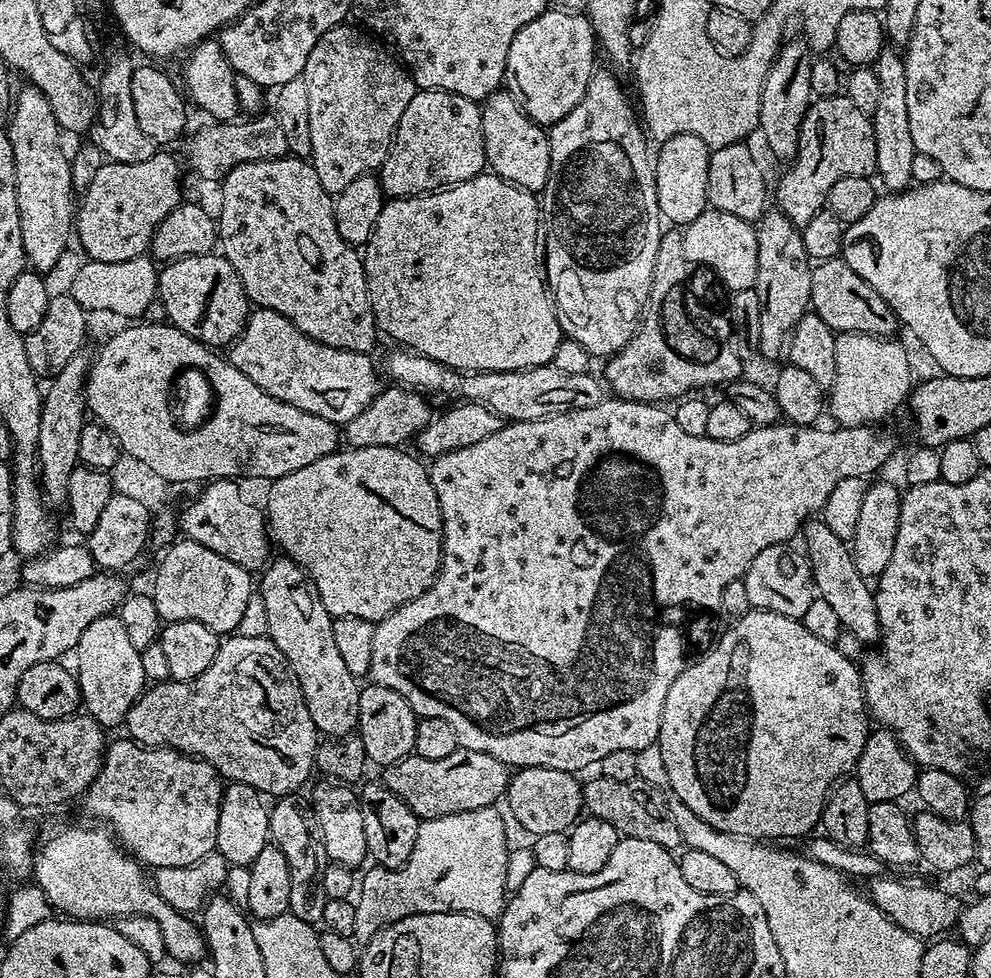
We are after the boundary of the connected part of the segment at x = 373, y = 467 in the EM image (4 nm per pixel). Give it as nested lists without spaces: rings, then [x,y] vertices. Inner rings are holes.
[[[366,446],[365,448],[345,447],[318,458],[318,462],[310,462],[310,466],[302,466],[302,470],[294,470],[282,478],[271,481],[268,488],[268,508],[266,507],[266,523],[270,529],[273,541],[280,543],[280,548],[285,557],[293,560],[303,568],[305,574],[311,578],[312,584],[318,590],[318,598],[322,598],[322,606],[335,618],[349,616],[350,618],[366,618],[373,622],[385,620],[390,613],[398,610],[406,602],[418,598],[434,582],[440,569],[440,556],[444,531],[442,530],[442,510],[438,506],[438,494],[434,494],[432,477],[429,469],[419,464],[411,451],[403,447],[391,448],[390,446]]]

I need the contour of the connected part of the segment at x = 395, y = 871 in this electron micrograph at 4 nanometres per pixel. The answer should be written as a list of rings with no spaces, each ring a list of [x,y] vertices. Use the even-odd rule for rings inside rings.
[[[495,807],[483,808],[482,810],[470,810],[462,814],[450,814],[442,818],[434,818],[433,820],[421,820],[418,826],[418,842],[414,842],[414,854],[410,854],[410,858],[400,868],[381,868],[379,866],[369,867],[369,872],[365,874],[364,880],[359,881],[358,895],[355,897],[356,905],[356,931],[355,939],[360,942],[367,942],[371,936],[382,931],[386,924],[393,924],[407,916],[414,914],[442,914],[443,912],[461,912],[462,914],[474,914],[481,916],[487,920],[495,921],[500,913],[504,911],[506,903],[506,858],[510,851],[510,843],[508,844],[508,832],[504,829],[504,820],[496,813]]]

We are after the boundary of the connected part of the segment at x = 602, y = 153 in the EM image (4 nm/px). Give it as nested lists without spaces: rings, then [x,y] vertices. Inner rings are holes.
[[[593,71],[590,82],[586,86],[586,94],[581,98],[580,104],[574,106],[574,110],[570,110],[570,114],[566,114],[566,118],[562,118],[547,129],[548,145],[550,146],[550,178],[542,193],[542,271],[550,289],[552,303],[556,306],[556,317],[560,323],[560,331],[567,339],[578,342],[578,346],[582,346],[592,358],[596,358],[596,356],[607,358],[616,352],[621,352],[626,346],[626,342],[630,342],[630,338],[636,335],[642,323],[642,317],[645,315],[645,313],[643,314],[644,307],[647,306],[648,300],[650,301],[652,296],[654,257],[658,255],[658,242],[662,231],[662,217],[658,206],[658,190],[653,168],[654,160],[650,152],[648,156],[649,141],[646,139],[646,132],[642,127],[637,105],[634,103],[633,97],[631,100],[627,90],[620,85],[620,80],[616,77],[619,75],[615,71],[600,71]]]

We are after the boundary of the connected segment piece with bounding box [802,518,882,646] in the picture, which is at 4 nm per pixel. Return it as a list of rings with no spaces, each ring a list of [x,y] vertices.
[[[813,518],[804,525],[803,536],[802,548],[807,555],[808,565],[812,567],[815,595],[825,600],[837,612],[838,622],[843,631],[854,634],[854,638],[860,641],[861,645],[875,645],[882,635],[876,598],[869,581],[862,574],[858,574],[857,568],[854,567],[851,547],[845,540],[838,538],[838,534],[834,534],[830,526],[826,526],[820,518]]]

